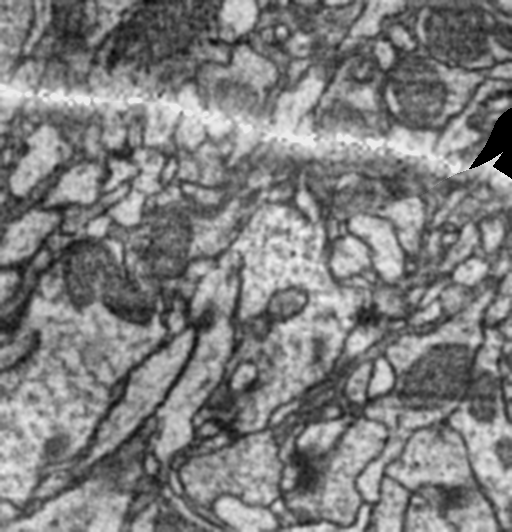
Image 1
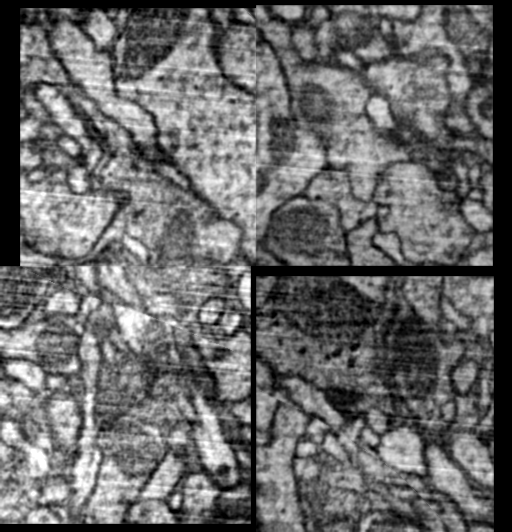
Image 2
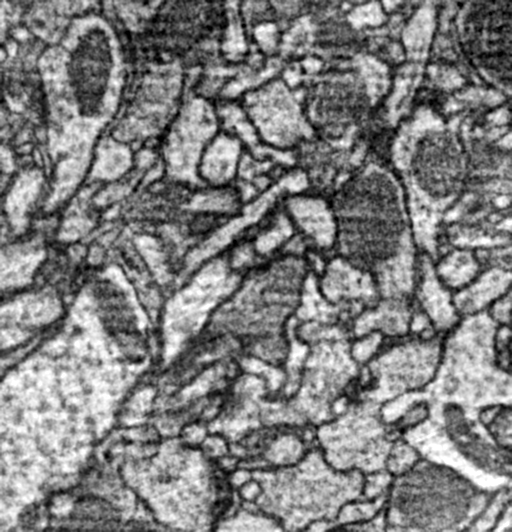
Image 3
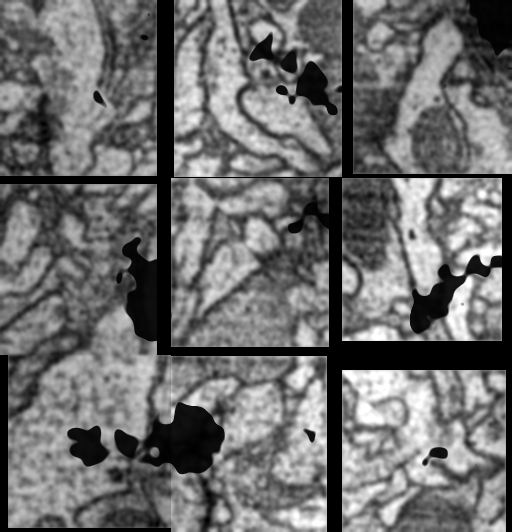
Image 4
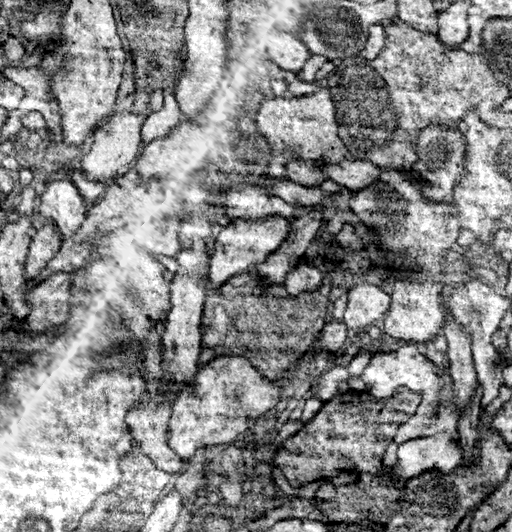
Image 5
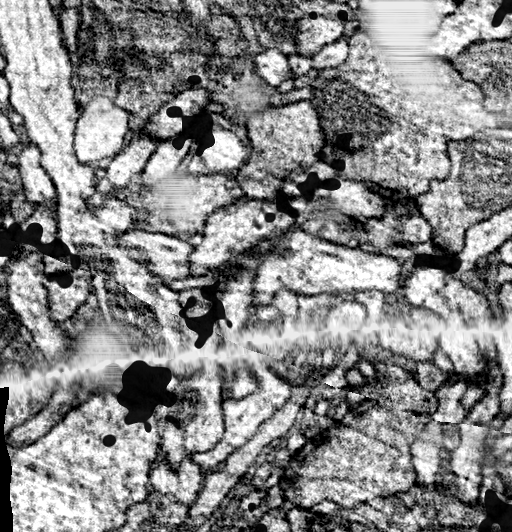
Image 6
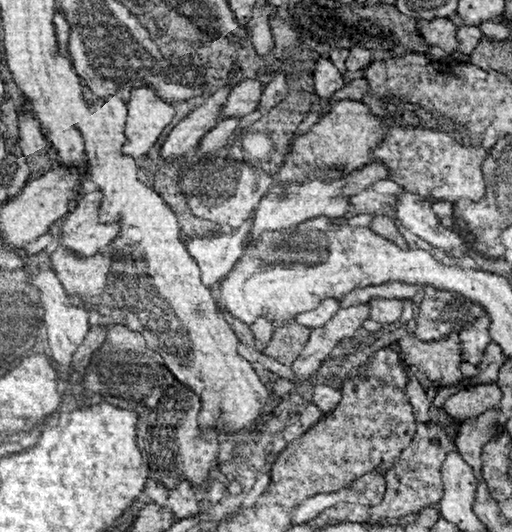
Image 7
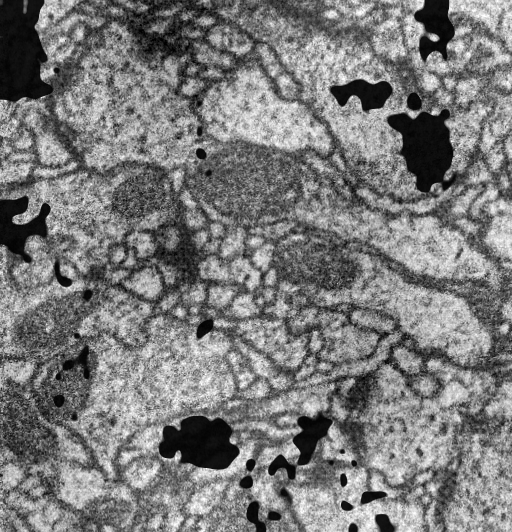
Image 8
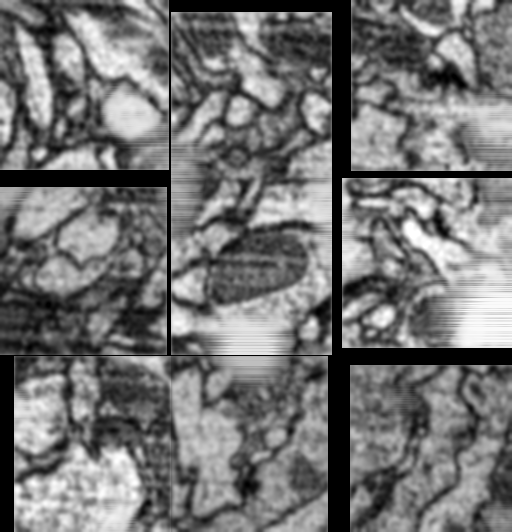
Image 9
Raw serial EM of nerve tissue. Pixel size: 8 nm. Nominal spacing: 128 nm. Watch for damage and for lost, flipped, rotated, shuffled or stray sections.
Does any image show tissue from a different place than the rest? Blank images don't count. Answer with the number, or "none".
8

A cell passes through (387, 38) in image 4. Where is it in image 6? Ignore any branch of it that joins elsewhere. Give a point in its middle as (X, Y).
(333, 56)

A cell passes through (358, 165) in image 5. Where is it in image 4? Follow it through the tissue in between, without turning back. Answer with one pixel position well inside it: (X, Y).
(225, 75)

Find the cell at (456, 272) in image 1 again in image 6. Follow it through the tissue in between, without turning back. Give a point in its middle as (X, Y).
(486, 238)

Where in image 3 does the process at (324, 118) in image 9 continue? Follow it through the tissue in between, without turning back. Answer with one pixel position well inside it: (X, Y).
(267, 35)

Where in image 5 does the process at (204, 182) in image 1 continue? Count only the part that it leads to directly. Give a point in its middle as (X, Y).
(301, 173)

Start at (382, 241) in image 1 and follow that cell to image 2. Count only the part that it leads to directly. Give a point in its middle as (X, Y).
(163, 482)

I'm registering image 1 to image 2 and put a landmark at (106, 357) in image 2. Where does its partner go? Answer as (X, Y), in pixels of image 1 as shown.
(366, 109)

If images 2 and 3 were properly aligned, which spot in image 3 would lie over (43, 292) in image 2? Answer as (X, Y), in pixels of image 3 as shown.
(452, 41)

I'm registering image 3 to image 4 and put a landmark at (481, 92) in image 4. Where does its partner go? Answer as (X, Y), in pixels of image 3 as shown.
(481, 107)

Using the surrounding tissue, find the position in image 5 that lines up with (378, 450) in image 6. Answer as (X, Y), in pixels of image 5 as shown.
(359, 439)

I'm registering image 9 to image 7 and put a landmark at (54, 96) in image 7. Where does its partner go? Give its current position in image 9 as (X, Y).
(66, 80)

